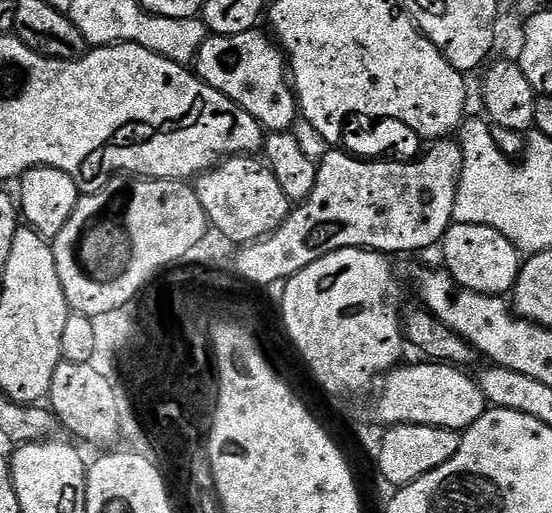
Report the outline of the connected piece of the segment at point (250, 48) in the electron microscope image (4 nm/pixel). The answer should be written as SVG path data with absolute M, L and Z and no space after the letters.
M255 28L248 32L240 32L236 36L224 36L223 34L207 36L192 66L202 81L216 88L216 92L228 96L228 100L232 100L240 108L244 108L244 112L251 114L267 131L290 130L293 122L299 121L300 118L298 100L288 81L288 63L282 47L265 29L263 30Z

